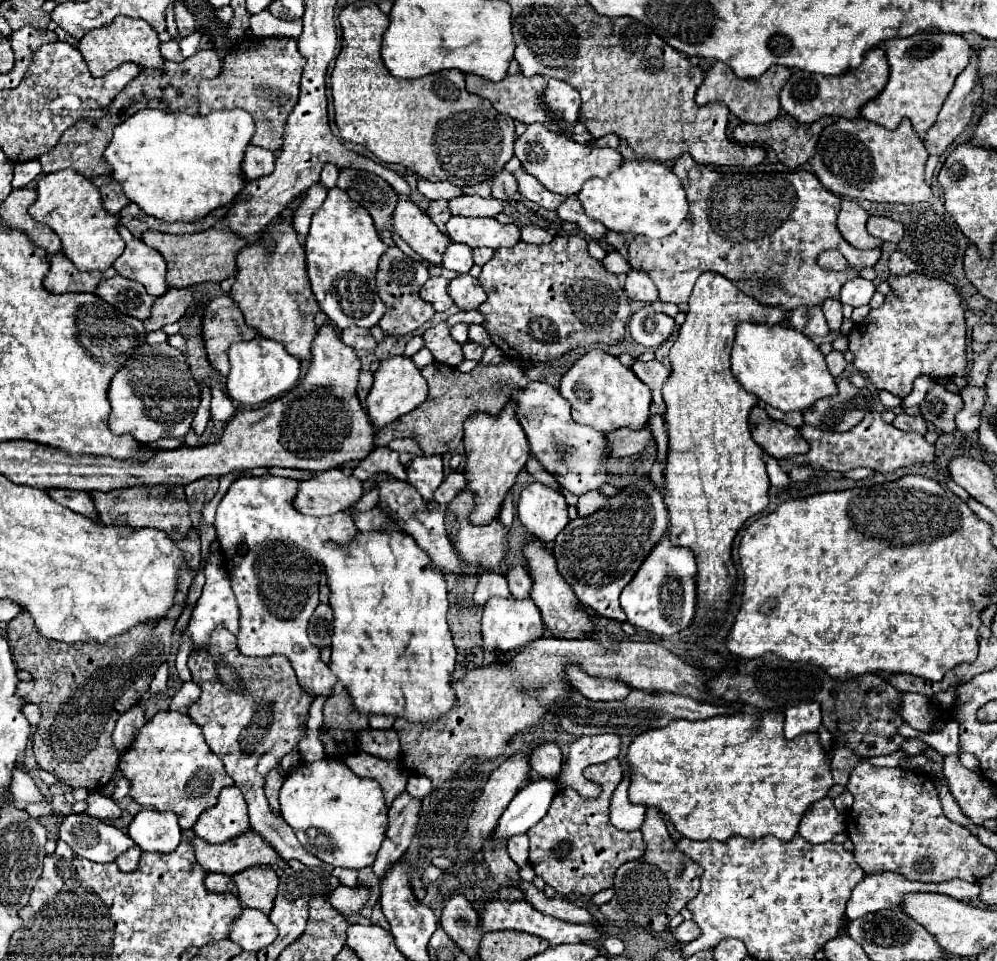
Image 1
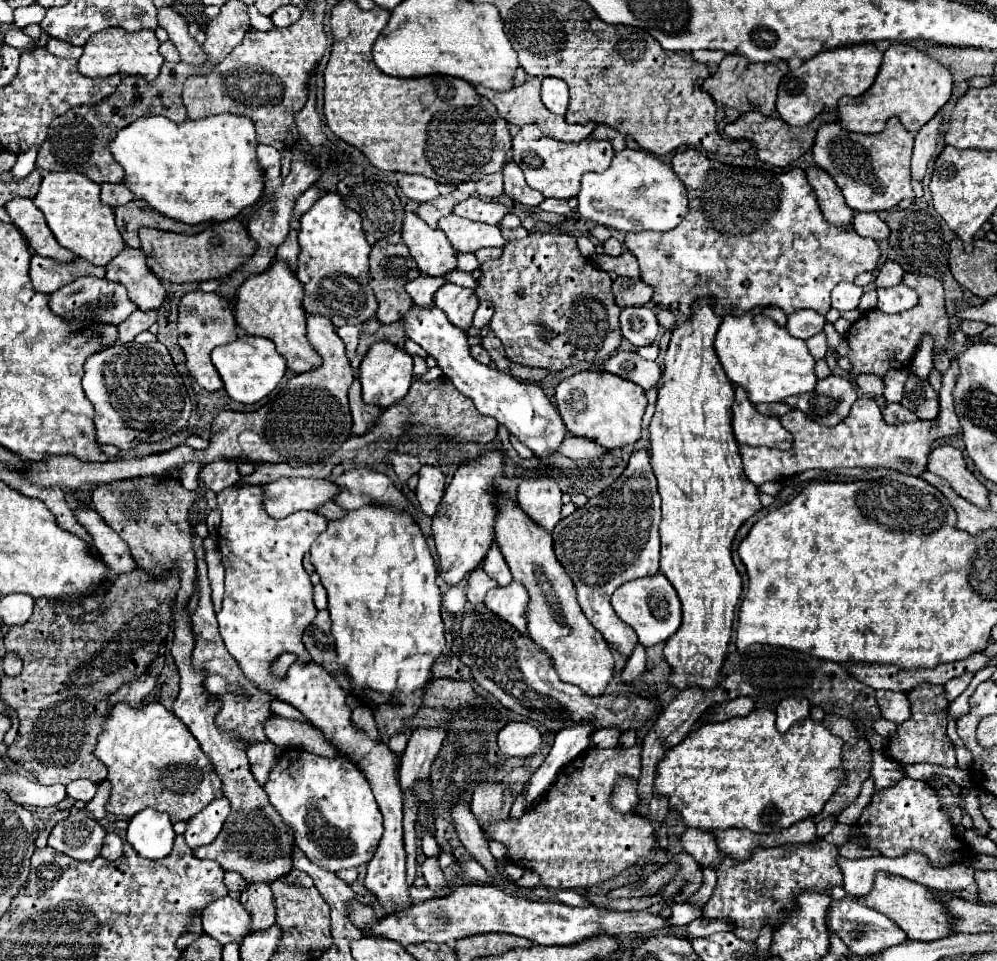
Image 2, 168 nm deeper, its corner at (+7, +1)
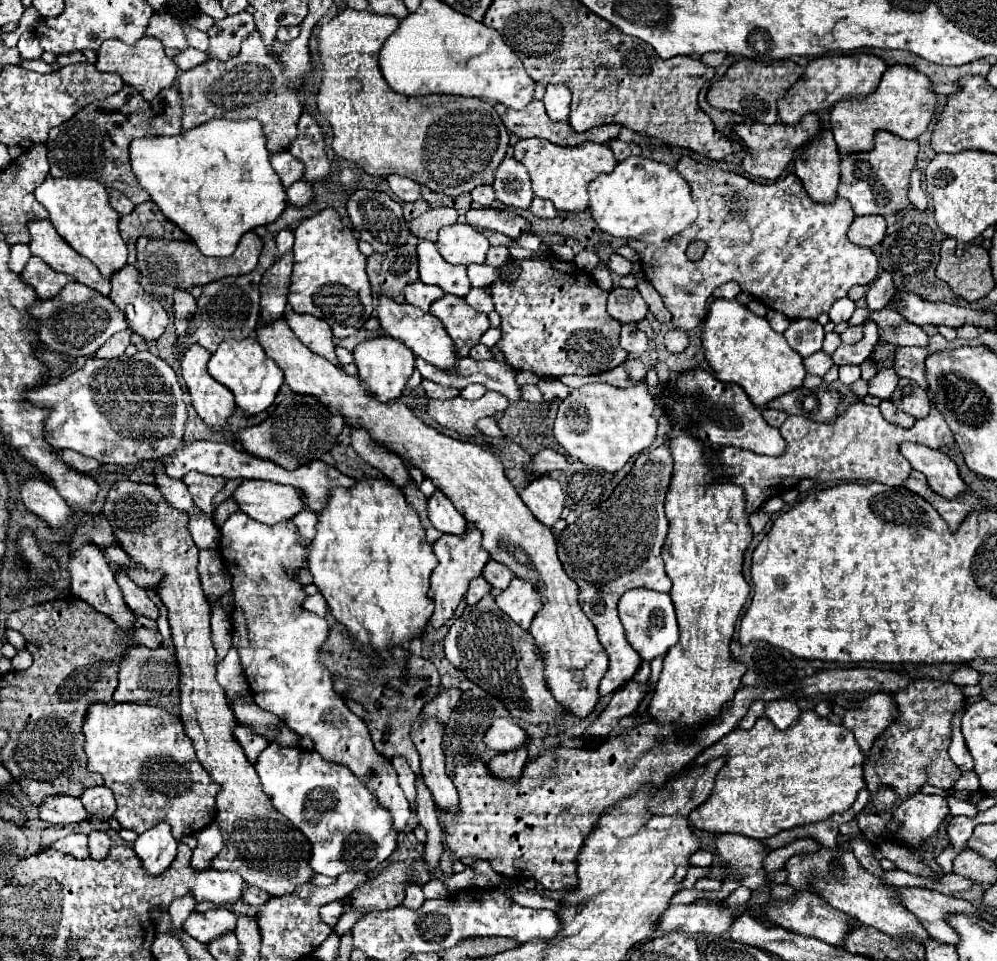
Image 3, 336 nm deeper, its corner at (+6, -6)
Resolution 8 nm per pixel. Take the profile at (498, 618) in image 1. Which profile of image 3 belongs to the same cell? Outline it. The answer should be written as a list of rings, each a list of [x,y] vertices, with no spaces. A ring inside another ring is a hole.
[[[513,577],[509,587],[495,597],[499,609],[507,613],[519,627],[529,629],[533,617],[541,611],[543,601],[539,591],[533,587],[531,581],[521,577]]]

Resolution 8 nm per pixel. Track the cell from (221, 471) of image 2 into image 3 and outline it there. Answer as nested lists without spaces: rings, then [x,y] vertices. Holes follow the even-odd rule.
[[[189,471],[189,473],[183,477],[183,483],[189,487],[189,493],[193,495],[195,503],[197,503],[209,517],[213,517],[211,501],[213,501],[213,497],[223,489],[225,479],[209,477],[209,475],[203,475],[203,473],[199,473],[199,471]]]

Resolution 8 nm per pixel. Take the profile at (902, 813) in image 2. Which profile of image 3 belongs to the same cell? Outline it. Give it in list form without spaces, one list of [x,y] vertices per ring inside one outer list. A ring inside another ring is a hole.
[[[917,793],[907,797],[895,811],[895,821],[891,823],[891,829],[895,839],[919,847],[923,839],[937,835],[937,829],[947,815],[949,815],[947,799],[939,795]]]

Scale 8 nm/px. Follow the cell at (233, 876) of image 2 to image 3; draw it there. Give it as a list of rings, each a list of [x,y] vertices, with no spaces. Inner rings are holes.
[[[247,887],[247,891],[243,891],[243,903],[247,903],[247,905],[255,905],[255,907],[259,907],[259,905],[263,905],[263,903],[267,903],[271,899],[271,895],[269,893],[265,893],[265,891],[261,891],[261,889],[257,889],[257,887]]]

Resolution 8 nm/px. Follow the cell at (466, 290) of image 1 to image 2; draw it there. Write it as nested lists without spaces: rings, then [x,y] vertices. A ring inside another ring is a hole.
[[[446,282],[442,288],[438,288],[434,300],[436,300],[436,306],[446,314],[446,318],[462,330],[470,328],[474,310],[480,304],[472,288],[456,286],[452,282]]]

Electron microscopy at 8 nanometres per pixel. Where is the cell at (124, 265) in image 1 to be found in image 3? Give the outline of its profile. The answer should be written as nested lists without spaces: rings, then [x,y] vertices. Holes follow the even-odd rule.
[[[125,265],[111,277],[111,285],[113,289],[109,299],[125,313],[129,329],[145,341],[157,341],[163,335],[169,317],[163,305],[151,299],[137,283],[137,269],[133,265]]]

